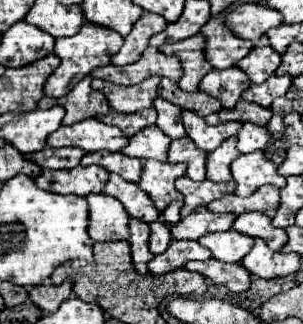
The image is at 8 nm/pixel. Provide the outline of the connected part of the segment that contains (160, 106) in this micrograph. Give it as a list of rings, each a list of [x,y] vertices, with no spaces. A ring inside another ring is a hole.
[[[158,97],[154,101],[154,109],[158,111],[158,121],[156,125],[170,137],[170,139],[180,139],[186,135],[182,127],[182,109],[178,105],[172,105],[170,101]]]

